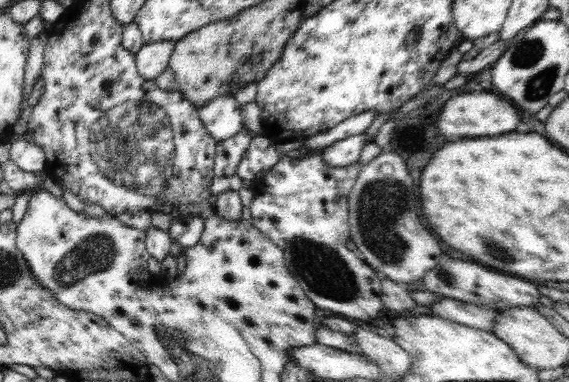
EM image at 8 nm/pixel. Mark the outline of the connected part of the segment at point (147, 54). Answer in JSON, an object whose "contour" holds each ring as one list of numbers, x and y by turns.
{"contour":[[164,41,143,46,134,54,137,72,142,79,154,81,168,65,175,43]]}

